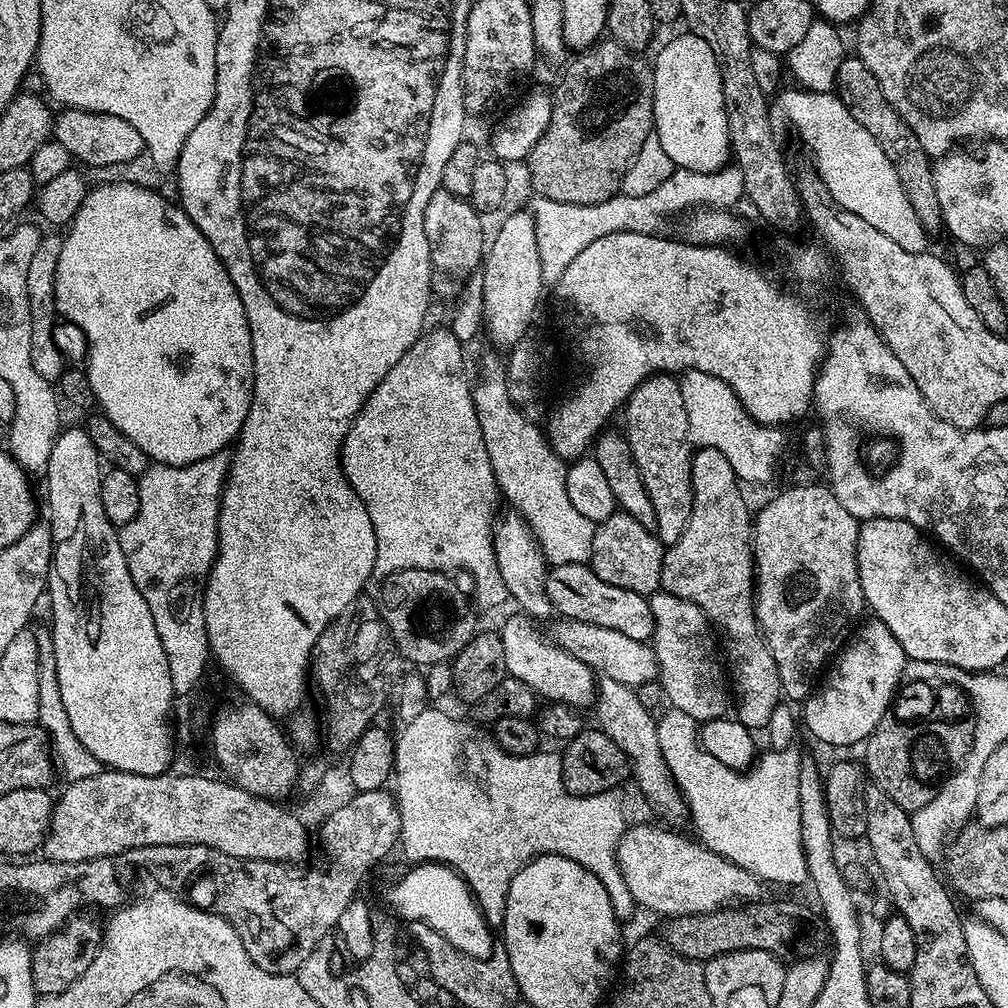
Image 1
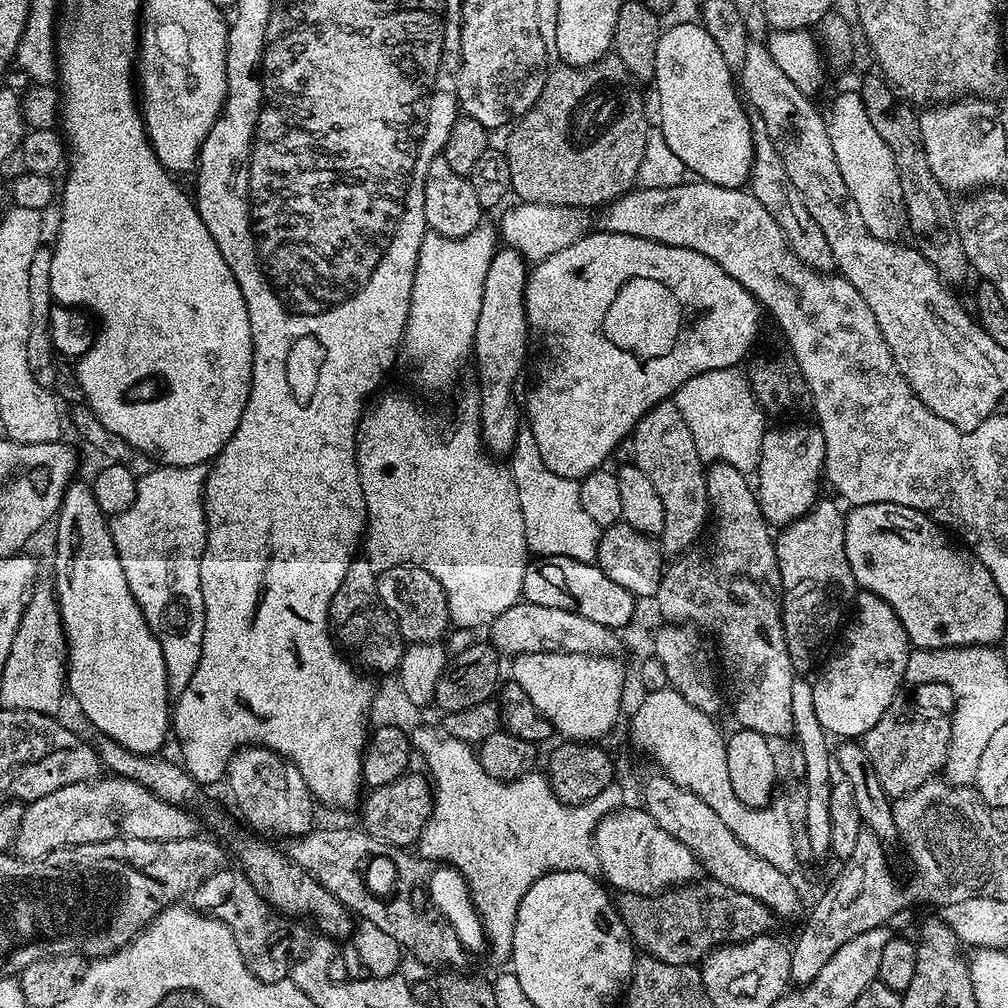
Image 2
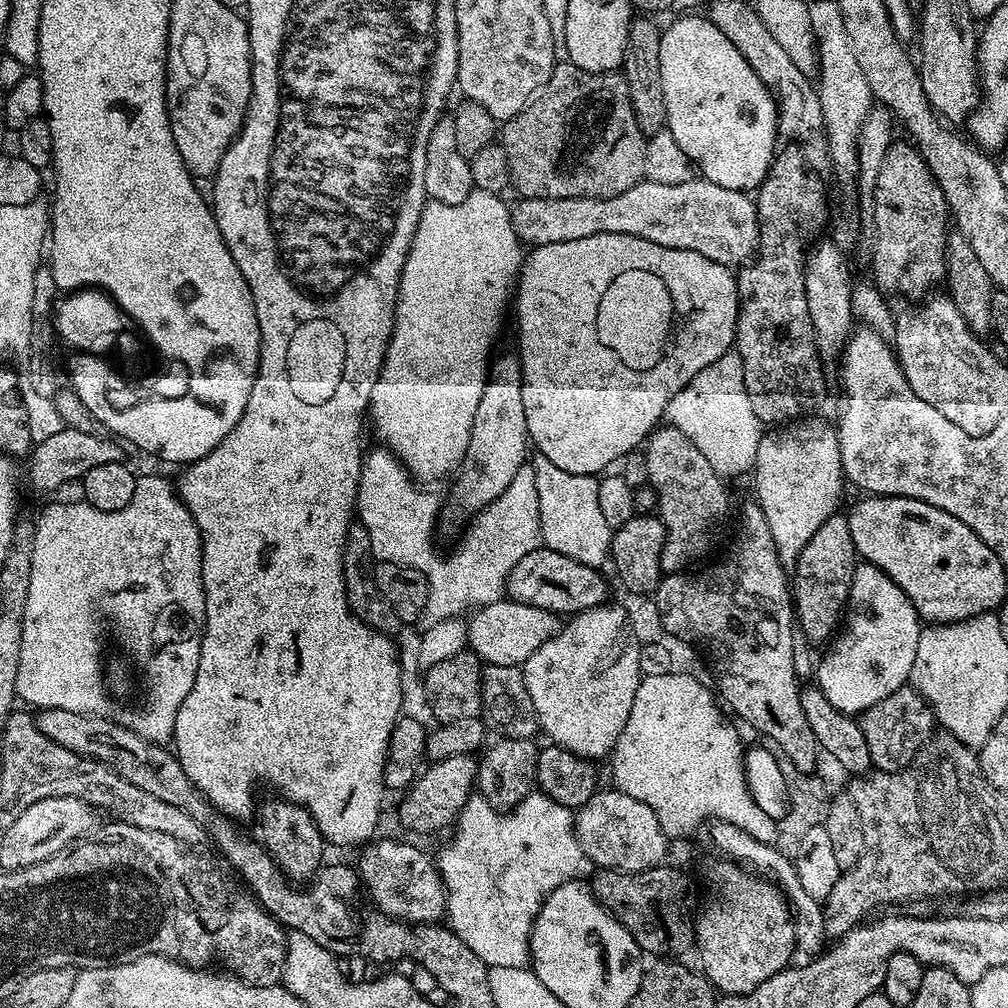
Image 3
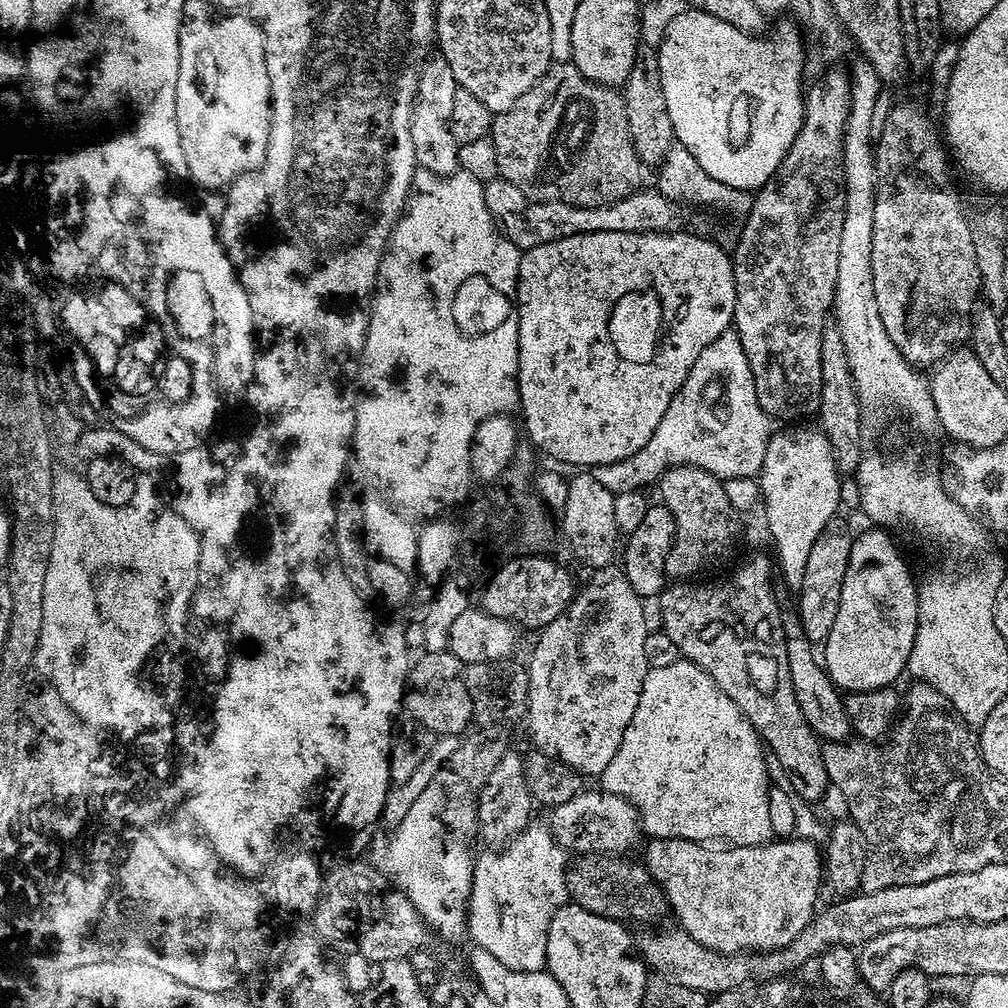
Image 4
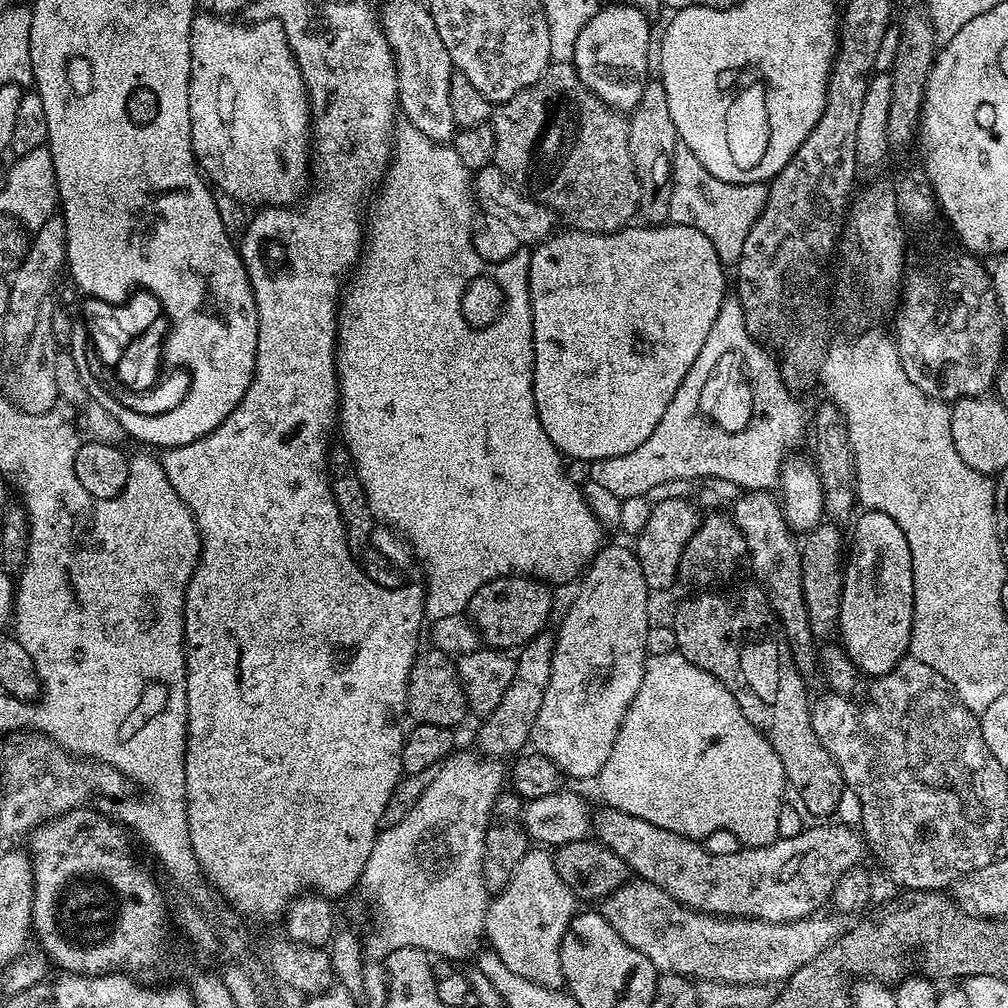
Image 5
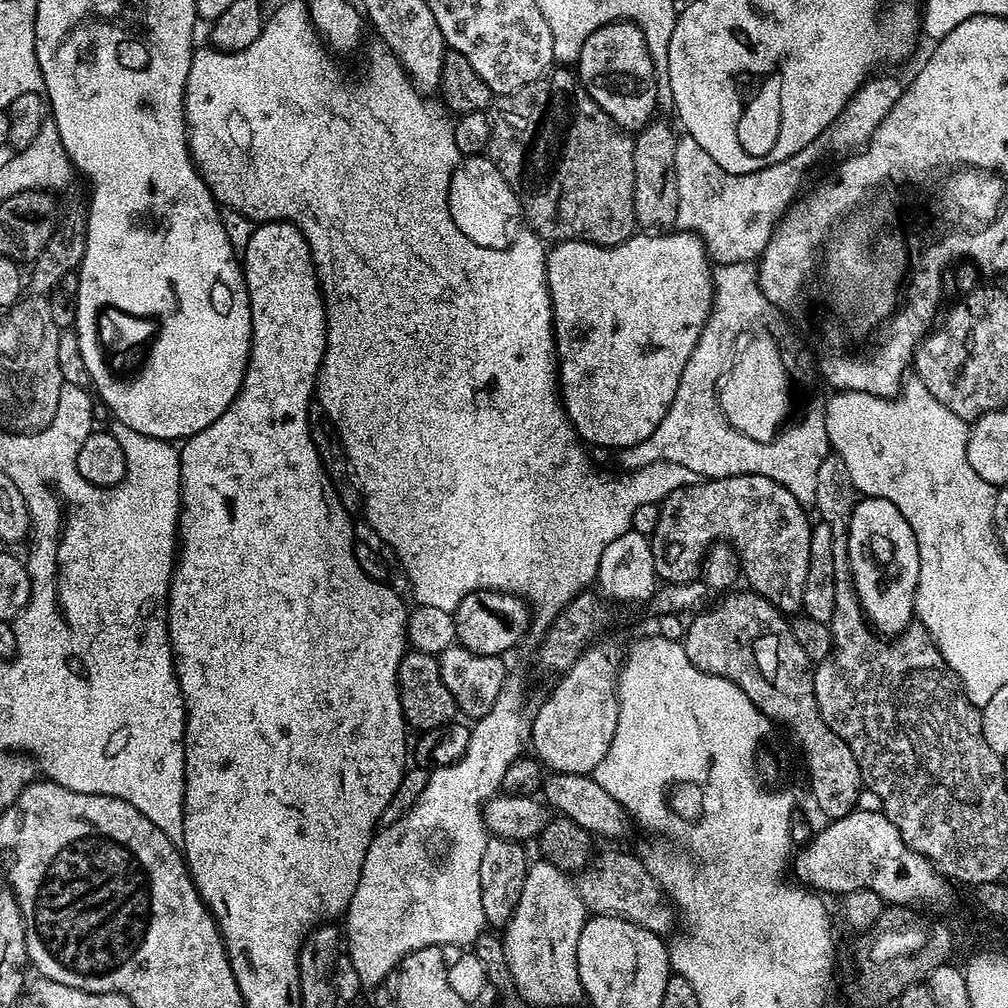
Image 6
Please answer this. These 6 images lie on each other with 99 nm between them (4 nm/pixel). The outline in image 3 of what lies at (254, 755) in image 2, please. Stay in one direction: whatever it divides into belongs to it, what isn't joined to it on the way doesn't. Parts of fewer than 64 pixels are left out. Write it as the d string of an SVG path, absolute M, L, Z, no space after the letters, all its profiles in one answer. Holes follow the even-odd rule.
M272 798L264 809L261 807L260 825L254 831L255 839L264 845L264 849L272 856L272 861L288 875L293 882L308 882L320 871L324 860L326 841L318 830L314 818L306 809L291 804L283 798Z

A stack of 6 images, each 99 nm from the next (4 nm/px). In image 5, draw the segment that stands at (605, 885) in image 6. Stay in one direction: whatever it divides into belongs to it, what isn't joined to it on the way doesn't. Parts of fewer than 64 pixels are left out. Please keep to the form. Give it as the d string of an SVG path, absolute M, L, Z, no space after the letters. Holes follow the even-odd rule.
M630 878L622 886L618 886L618 890L614 890L610 895L599 901L598 911L605 920L610 922L610 926L624 939L630 946L634 946L642 954L646 954L646 958L650 958L650 962L656 968L657 973L663 974L673 972L679 976L686 976L696 982L719 982L721 984L743 984L745 986L761 986L760 984L770 984L774 980L783 982L792 976L802 966L806 966L806 962L810 962L814 958L818 958L818 954L822 954L822 950L826 950L826 946L834 943L842 933L842 926L835 920L837 917L824 916L825 914L813 914L807 920L792 920L789 924L772 924L769 920L749 920L747 918L721 918L719 916L710 916L702 912L694 912L687 908L684 904L680 904L673 896L666 894L666 890L662 890L658 886L654 886L649 880L639 878Z

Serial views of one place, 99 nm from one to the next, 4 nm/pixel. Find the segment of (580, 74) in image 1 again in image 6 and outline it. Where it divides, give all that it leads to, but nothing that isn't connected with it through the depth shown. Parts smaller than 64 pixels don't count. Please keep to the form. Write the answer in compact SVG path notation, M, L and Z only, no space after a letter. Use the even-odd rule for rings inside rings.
M549 71L510 94L495 97L490 108L492 125L486 155L520 199L523 219L528 219L537 237L547 242L586 240L609 248L629 240L638 228L634 214L633 137L625 134L590 98L579 79L568 72Z

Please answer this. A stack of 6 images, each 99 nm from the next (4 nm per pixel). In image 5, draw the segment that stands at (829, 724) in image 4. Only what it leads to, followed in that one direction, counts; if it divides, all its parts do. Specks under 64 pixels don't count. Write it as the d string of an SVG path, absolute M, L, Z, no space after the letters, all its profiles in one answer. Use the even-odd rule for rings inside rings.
M771 491L749 492L736 497L731 505L730 515L745 536L750 566L756 571L755 579L768 596L768 603L780 620L780 629L788 639L788 649L794 666L801 676L808 678L818 668L818 640L810 630L810 617L806 615L806 598L802 594L802 558L798 536L787 518L781 501Z

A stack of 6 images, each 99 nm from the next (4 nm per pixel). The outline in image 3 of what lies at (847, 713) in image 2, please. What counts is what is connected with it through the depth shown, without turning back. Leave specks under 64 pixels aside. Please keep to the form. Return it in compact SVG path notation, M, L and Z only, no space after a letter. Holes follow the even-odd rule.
M867 562L857 563L855 570L852 571L850 594L846 605L846 623L831 641L832 649L821 655L820 665L815 672L815 683L822 690L822 694L830 698L830 706L842 710L847 716L855 717L870 706L882 702L882 698L894 694L894 690L903 688L909 683L908 675L914 666L914 653L918 650L921 631L920 615L916 613L904 591L885 572L878 570L878 566Z

